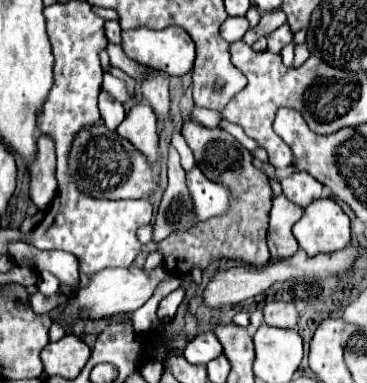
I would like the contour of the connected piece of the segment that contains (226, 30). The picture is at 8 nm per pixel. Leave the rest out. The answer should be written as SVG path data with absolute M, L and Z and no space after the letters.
M237 16L237 18L227 18L221 26L221 36L227 42L237 42L243 38L243 34L249 30L249 20L245 16Z

